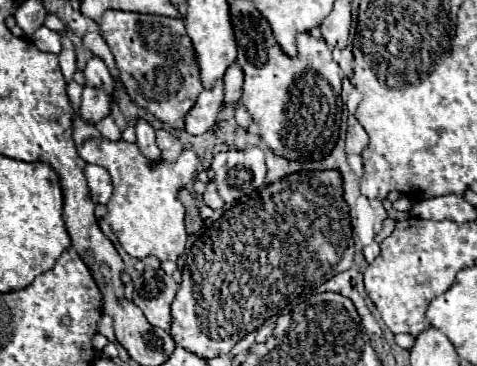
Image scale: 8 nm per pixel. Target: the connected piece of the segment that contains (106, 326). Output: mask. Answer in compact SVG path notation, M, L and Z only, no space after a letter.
M104 315L104 317L100 319L100 323L98 323L98 331L100 331L102 335L106 335L108 341L118 343L118 341L116 341L116 335L114 335L114 327L112 327L112 317L110 317L110 315Z

